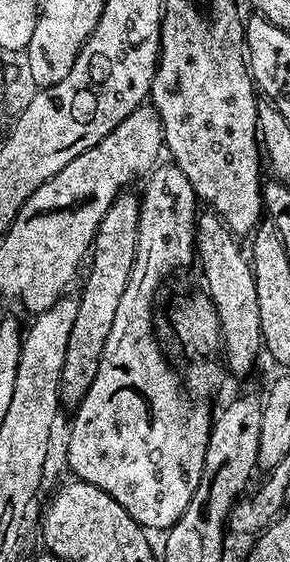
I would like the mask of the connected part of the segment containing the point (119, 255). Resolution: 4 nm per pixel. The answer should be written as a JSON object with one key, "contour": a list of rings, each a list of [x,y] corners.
{"contour":[[[124,191],[116,197],[109,211],[105,211],[105,219],[101,219],[89,254],[91,270],[83,281],[83,293],[78,294],[77,319],[73,319],[73,331],[69,331],[69,347],[65,347],[65,363],[61,367],[59,399],[64,406],[79,405],[85,391],[89,391],[89,383],[93,383],[93,375],[97,375],[97,363],[105,347],[105,339],[109,339],[109,327],[113,327],[117,303],[121,303],[125,283],[129,283],[138,226],[139,197],[131,194],[131,191]]]}

